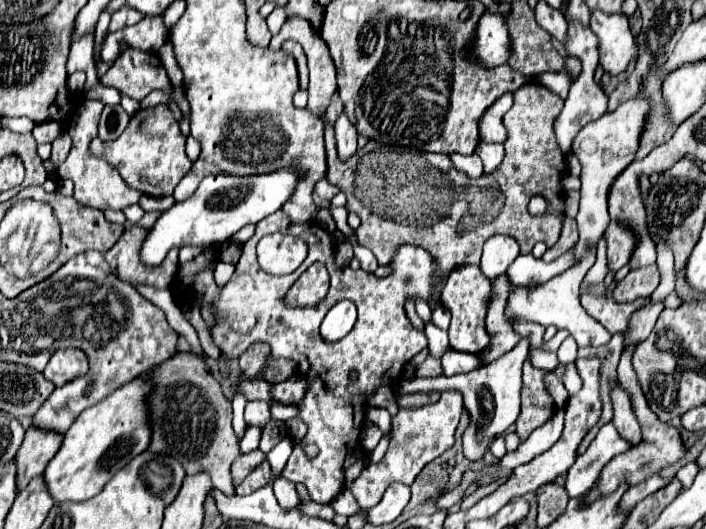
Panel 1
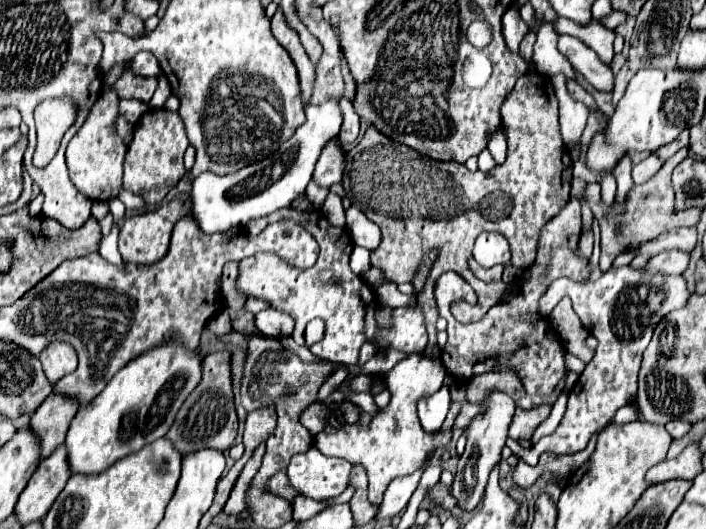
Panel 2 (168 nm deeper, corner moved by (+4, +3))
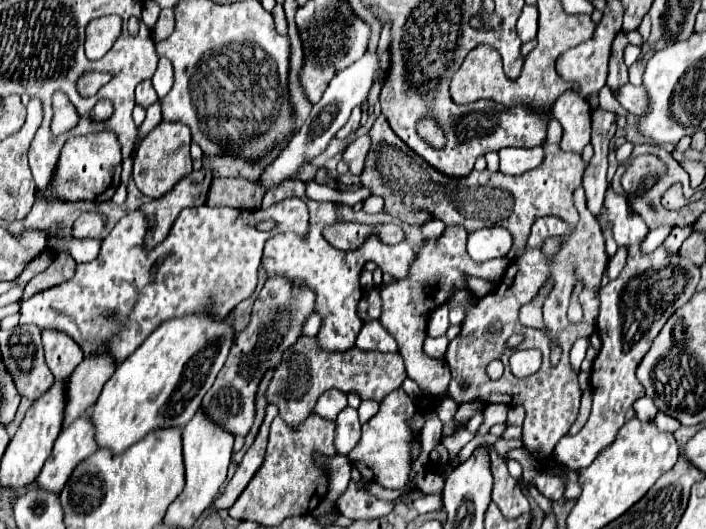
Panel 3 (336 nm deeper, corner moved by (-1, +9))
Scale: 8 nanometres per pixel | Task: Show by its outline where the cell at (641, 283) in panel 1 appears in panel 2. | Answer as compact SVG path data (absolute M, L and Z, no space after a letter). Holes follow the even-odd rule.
M666 250L658 256L652 256L644 270L648 274L682 274L688 266L688 252Z

